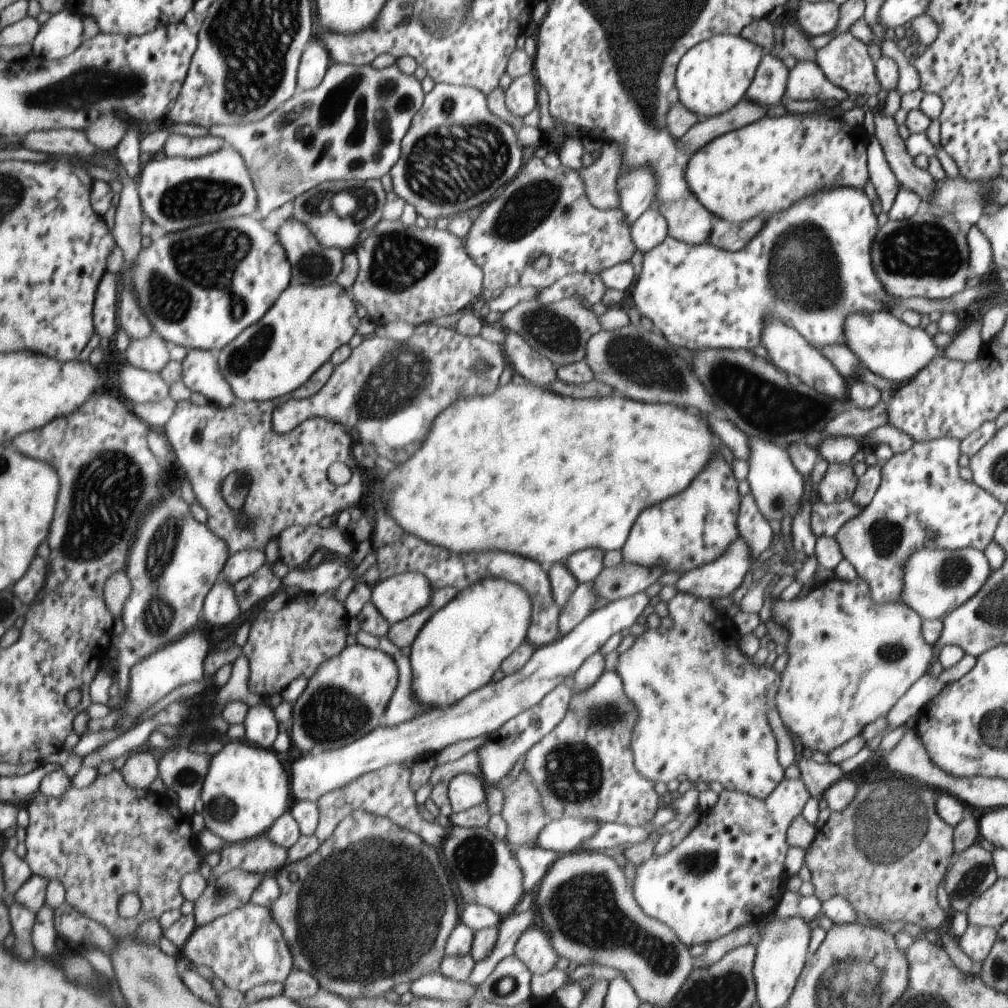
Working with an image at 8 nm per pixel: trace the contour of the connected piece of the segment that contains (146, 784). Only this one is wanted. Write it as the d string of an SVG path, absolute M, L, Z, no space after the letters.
M146 747L132 753L121 771L124 779L133 787L149 789L160 778L160 762L157 763L152 750Z

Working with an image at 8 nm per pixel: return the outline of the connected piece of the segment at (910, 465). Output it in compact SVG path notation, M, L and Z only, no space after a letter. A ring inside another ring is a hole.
M945 437L913 443L902 453L882 462L881 478L871 502L865 506L859 516L842 524L834 539L839 546L841 556L853 566L857 577L868 583L869 594L875 604L898 602L903 590L903 566L909 560L911 552L919 548L945 548L947 551L975 548L984 551L985 546L995 534L996 524L1004 514L1004 505L980 485L963 482L959 478L959 442L957 438Z

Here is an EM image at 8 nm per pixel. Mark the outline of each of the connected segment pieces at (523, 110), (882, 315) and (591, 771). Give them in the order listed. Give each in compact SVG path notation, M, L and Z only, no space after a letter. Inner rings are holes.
M533 74L511 78L509 86L503 90L503 102L511 116L523 118L538 104L536 101L537 82Z
M877 310L869 314L847 314L843 322L843 338L847 350L855 354L861 366L890 383L913 379L917 372L927 367L940 354L935 342L924 329L906 325L887 310Z
M614 670L602 672L599 678L593 682L593 685L589 686L587 690L583 692L572 692L571 700L569 700L569 706L567 706L567 712L565 716L547 733L541 740L538 740L525 754L525 758L522 764L522 769L529 774L532 782L536 785L537 792L540 793L540 808L545 809L545 816L549 820L559 820L562 818L591 818L597 822L597 828L603 826L605 823L617 823L620 825L633 827L643 827L651 821L655 814L655 808L657 808L657 794L653 792L653 784L651 780L637 772L635 767L635 757L632 752L632 736L633 728L637 724L637 708L633 706L633 702L625 696L623 688L621 686L620 677Z

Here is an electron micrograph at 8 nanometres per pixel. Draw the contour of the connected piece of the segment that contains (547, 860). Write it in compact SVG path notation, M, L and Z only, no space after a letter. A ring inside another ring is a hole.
M521 846L514 849L516 859L520 861L521 872L524 875L525 890L535 888L547 874L554 863L553 850L537 848L537 846Z

